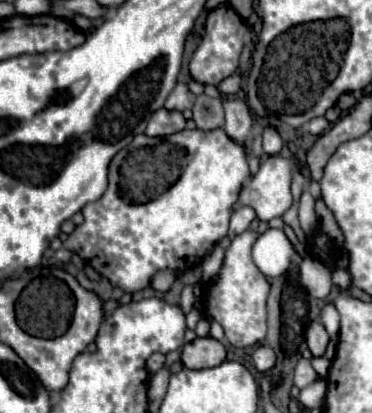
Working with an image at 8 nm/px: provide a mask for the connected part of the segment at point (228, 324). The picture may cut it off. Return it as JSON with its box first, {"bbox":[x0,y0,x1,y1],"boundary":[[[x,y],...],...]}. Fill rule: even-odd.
{"bbox":[204,230,270,348],"boundary":[[[252,230],[238,234],[232,240],[230,248],[226,250],[220,272],[204,290],[206,292],[206,318],[216,320],[224,328],[226,340],[238,348],[254,346],[262,342],[266,336],[266,298],[270,292],[270,284],[266,276],[252,262],[250,252],[256,238],[258,234]]]}

